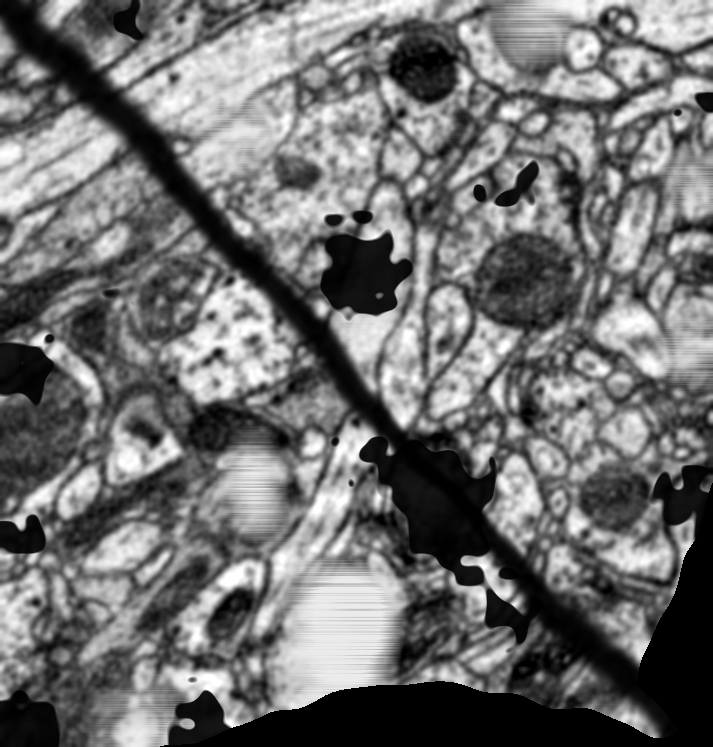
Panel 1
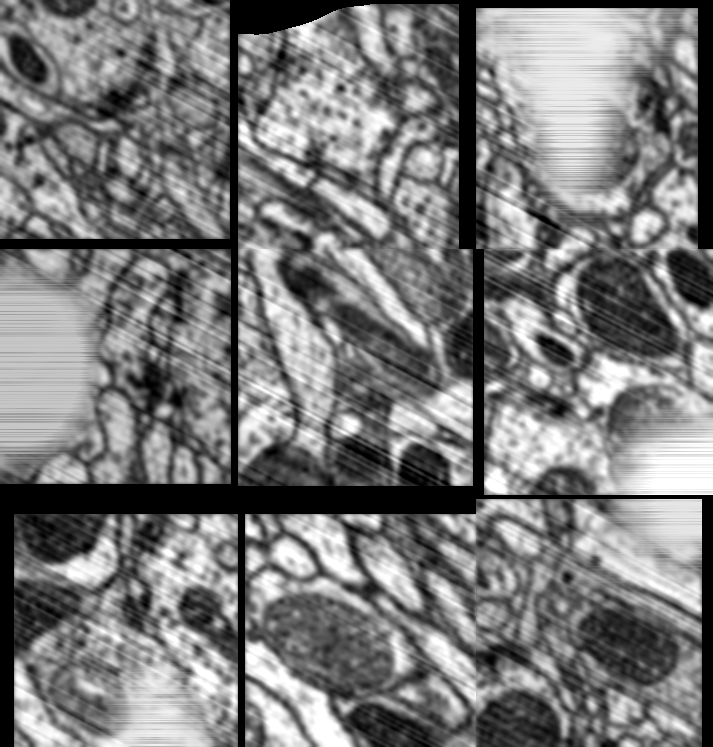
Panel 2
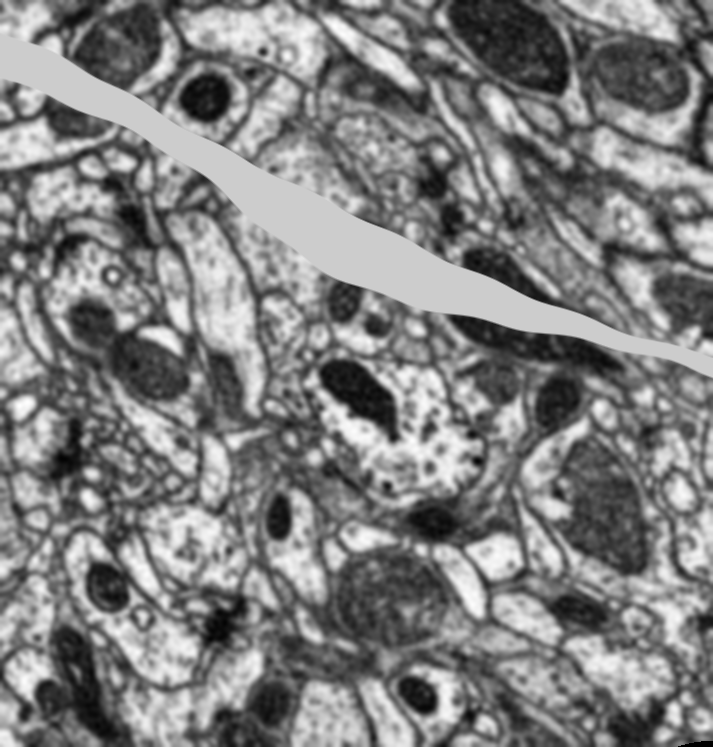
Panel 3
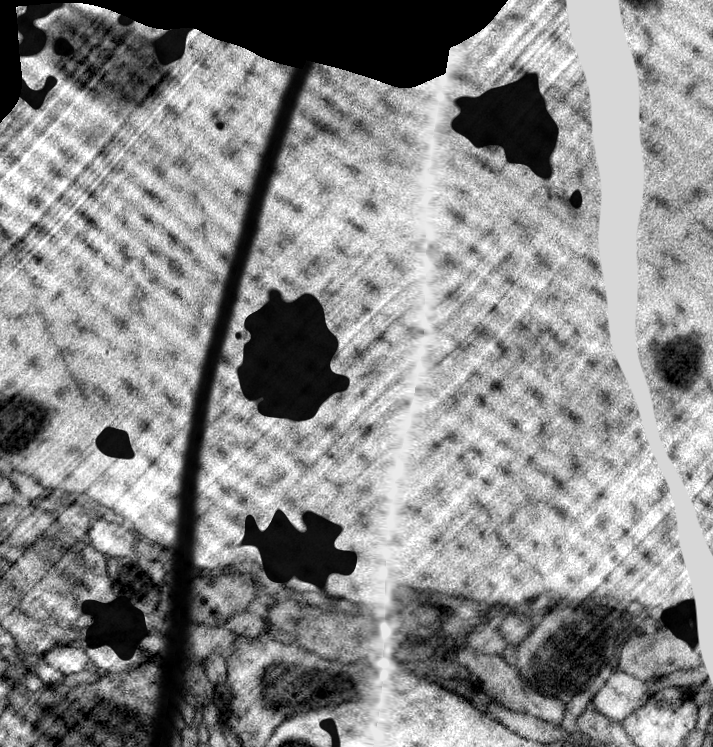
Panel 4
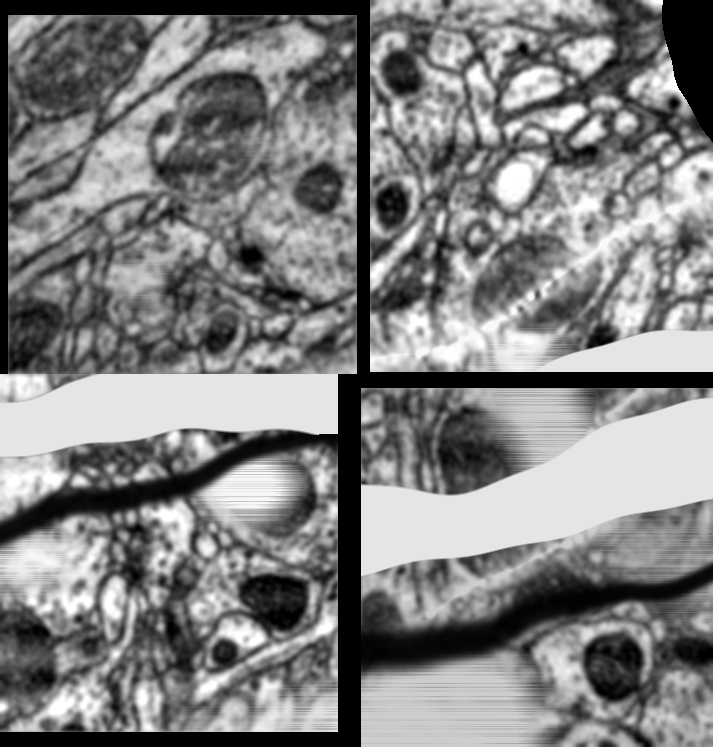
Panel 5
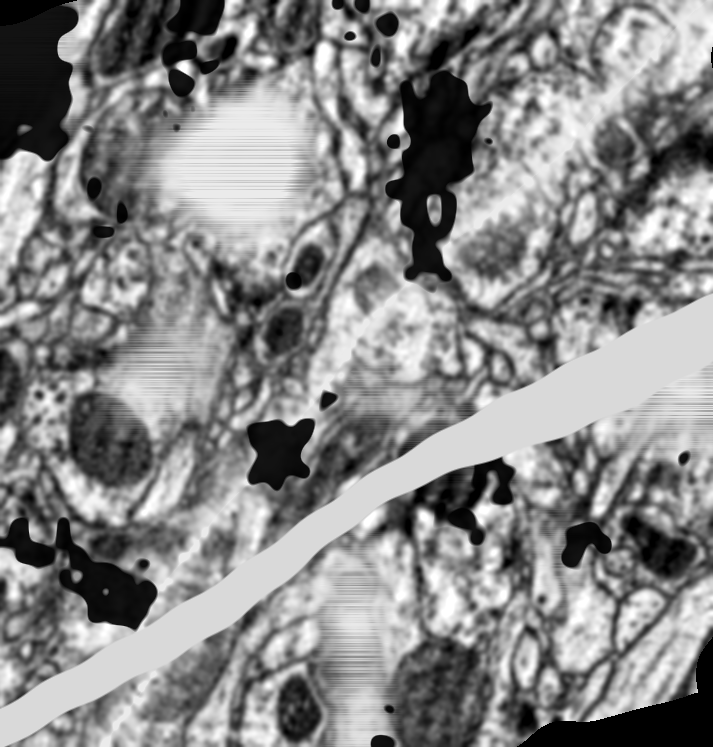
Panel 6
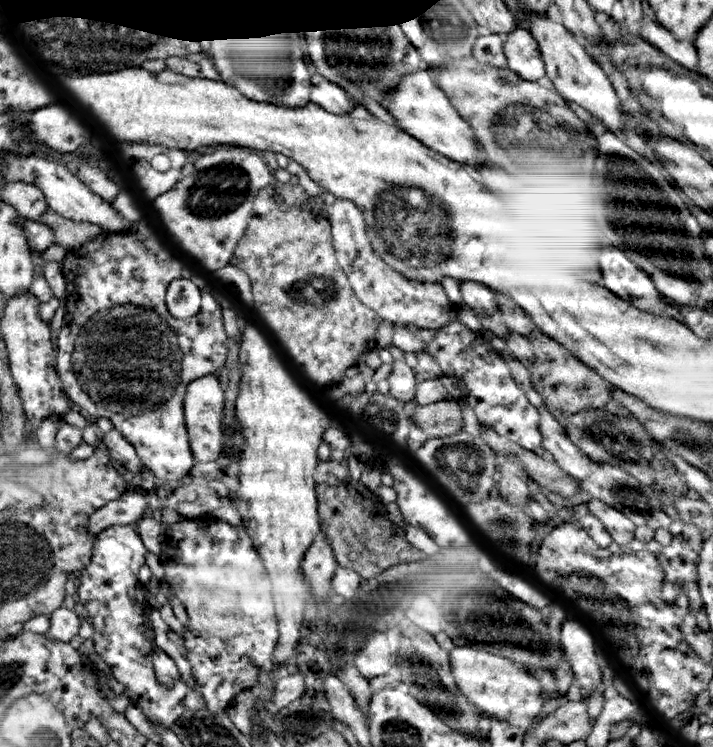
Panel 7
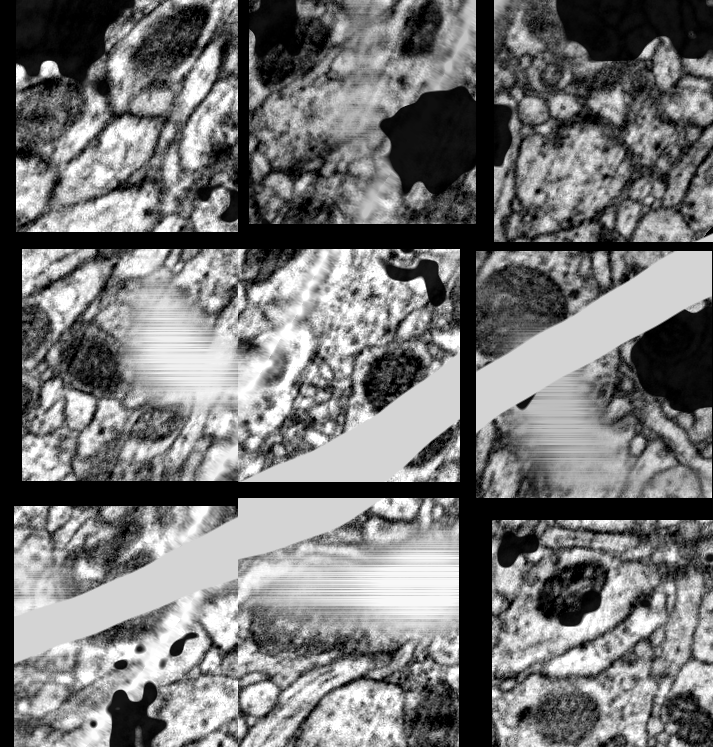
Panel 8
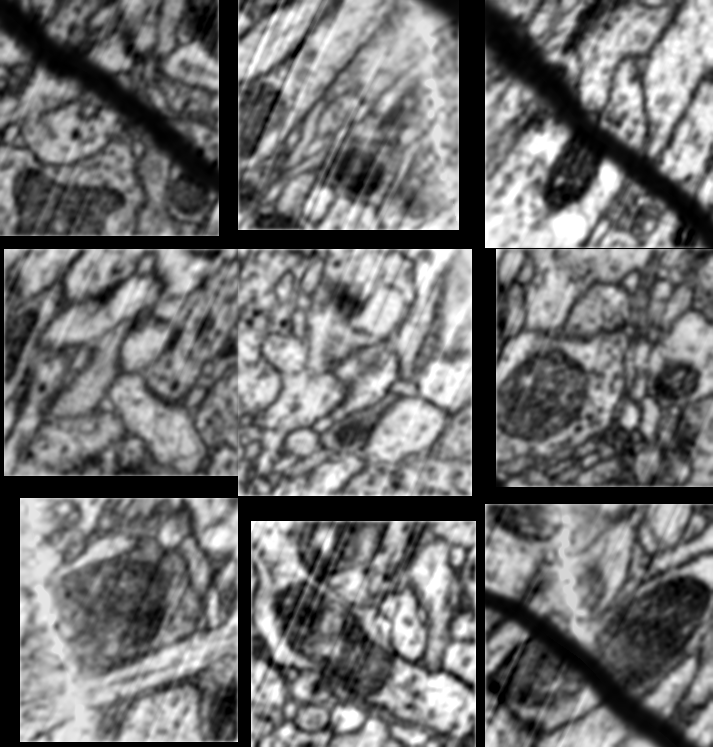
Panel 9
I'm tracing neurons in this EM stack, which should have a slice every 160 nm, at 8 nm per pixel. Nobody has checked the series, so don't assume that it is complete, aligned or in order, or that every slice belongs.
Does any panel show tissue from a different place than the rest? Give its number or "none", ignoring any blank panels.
4

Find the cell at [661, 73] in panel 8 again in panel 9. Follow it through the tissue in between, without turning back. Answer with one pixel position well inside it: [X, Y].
[439, 590]

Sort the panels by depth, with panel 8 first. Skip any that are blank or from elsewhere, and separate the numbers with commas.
8, 9, 3, 1, 7, 5, 2, 6

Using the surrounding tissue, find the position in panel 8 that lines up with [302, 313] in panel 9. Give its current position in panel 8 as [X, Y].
[48, 531]

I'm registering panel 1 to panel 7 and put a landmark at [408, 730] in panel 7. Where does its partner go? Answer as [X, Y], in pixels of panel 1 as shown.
[236, 592]

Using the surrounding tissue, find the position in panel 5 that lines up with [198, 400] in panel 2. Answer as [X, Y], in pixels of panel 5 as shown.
[95, 556]

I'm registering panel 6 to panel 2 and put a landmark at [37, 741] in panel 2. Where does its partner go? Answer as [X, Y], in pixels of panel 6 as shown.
[226, 696]

